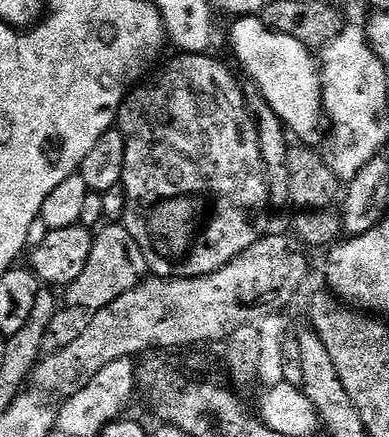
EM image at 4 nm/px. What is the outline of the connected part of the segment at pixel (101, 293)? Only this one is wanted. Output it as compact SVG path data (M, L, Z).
M109 222L94 235L87 267L79 273L75 282L63 289L63 300L68 307L82 308L92 314L103 306L111 306L115 298L123 298L127 290L135 290L135 286L146 279L146 276L145 259L143 250L139 250L139 242L131 238L124 223Z

